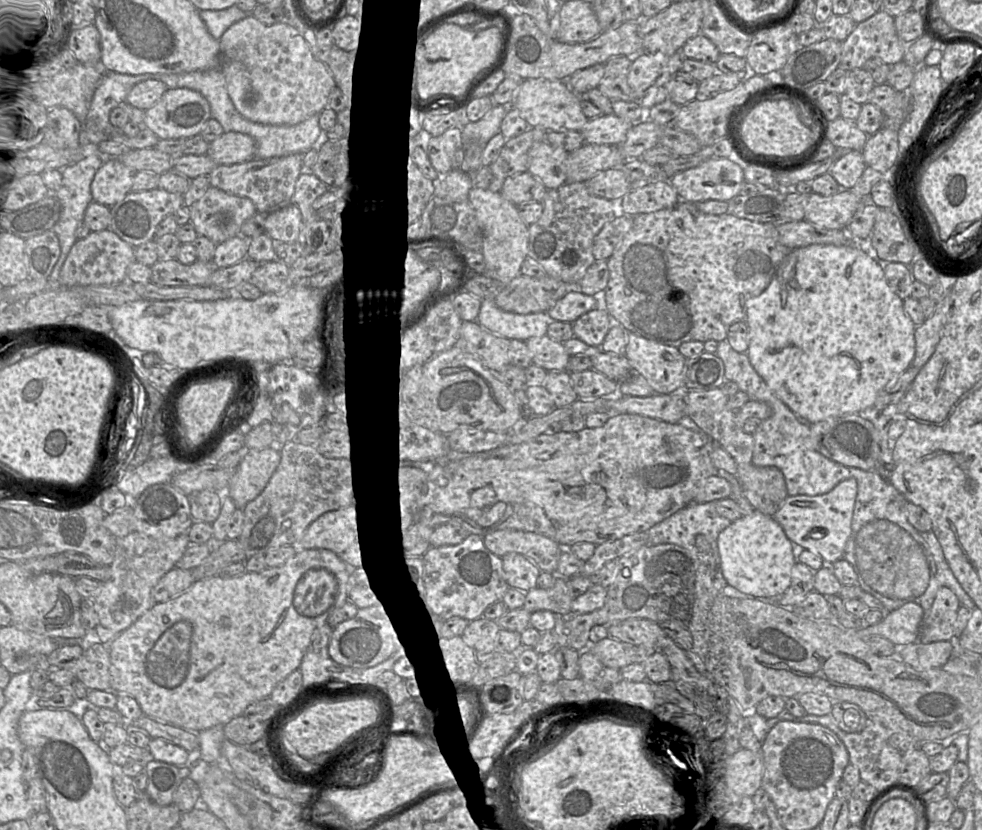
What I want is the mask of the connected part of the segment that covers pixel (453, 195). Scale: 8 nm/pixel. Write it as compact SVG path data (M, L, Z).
M461 169L438 174L433 180L434 196L454 201L468 200L468 194L474 186L472 174Z

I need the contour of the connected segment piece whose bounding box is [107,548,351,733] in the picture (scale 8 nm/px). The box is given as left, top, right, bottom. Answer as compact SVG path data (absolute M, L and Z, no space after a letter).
M298 548L291 559L278 567L267 567L260 572L245 572L232 578L215 575L202 580L195 580L190 588L179 596L166 602L155 603L107 645L110 655L111 690L117 694L127 694L133 697L144 715L195 733L200 733L217 725L225 725L235 717L244 716L244 711L248 706L270 697L274 688L283 679L299 669L315 630L326 623L330 614L348 600L350 571L351 568L331 550Z

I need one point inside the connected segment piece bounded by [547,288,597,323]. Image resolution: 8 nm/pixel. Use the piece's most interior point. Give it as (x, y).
(574, 304)

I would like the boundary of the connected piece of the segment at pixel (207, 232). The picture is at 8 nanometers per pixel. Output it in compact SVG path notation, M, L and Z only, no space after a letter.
M213 186L189 207L189 212L198 236L207 237L215 244L240 235L242 224L257 213L249 198Z

